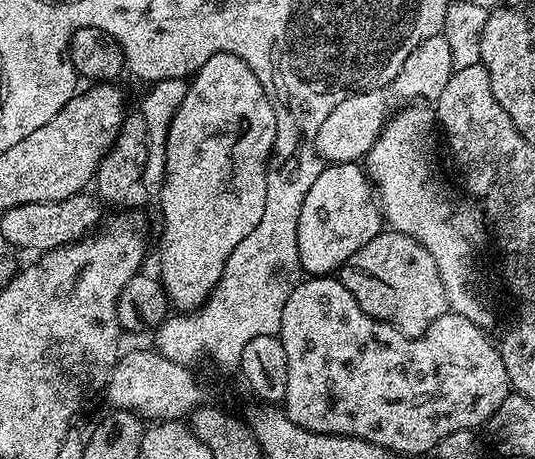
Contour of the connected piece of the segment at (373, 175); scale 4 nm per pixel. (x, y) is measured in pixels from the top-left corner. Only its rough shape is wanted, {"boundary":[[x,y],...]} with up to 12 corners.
{"boundary":[[407,104],[365,157],[383,221],[437,260],[448,307],[475,291],[483,211],[435,163],[437,118]]}

